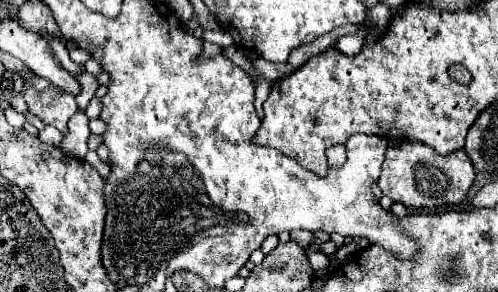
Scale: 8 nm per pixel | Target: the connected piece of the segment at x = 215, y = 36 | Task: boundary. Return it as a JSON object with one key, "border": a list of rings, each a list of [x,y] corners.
{"border":[[[224,29],[209,30],[203,32],[203,40],[215,43],[221,48],[228,47],[234,44],[233,38]]]}

